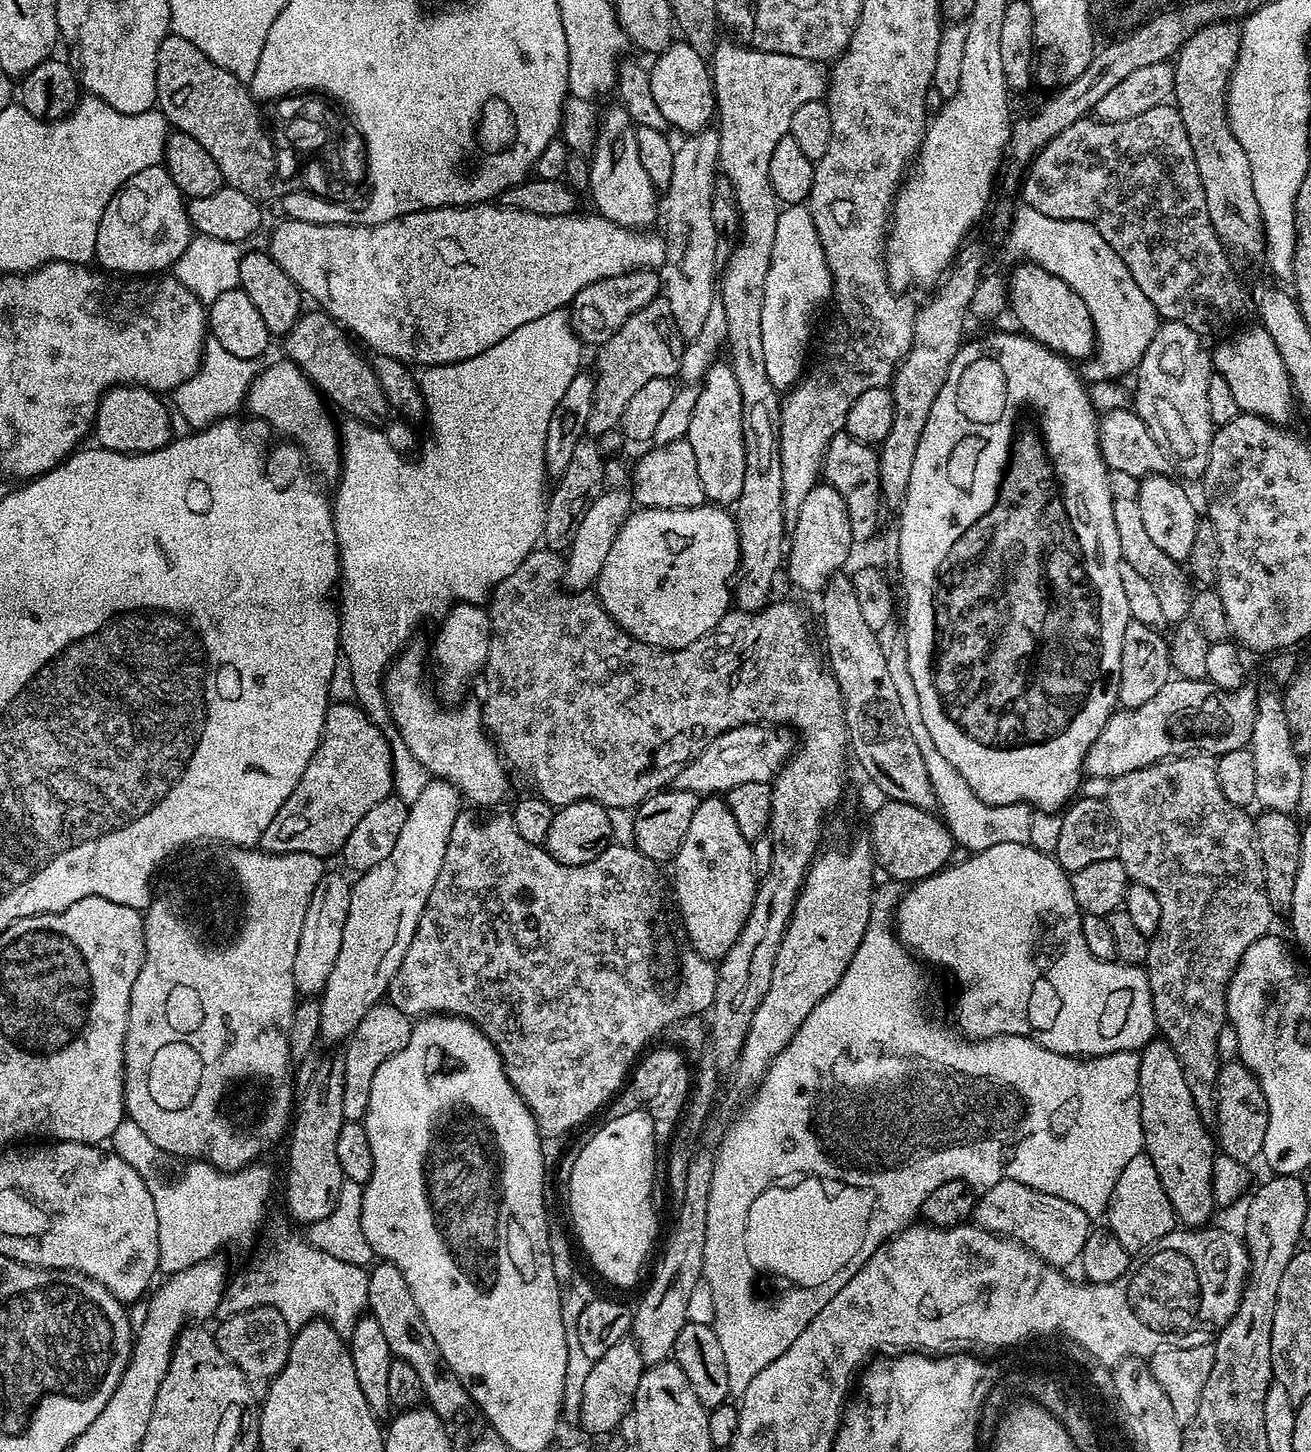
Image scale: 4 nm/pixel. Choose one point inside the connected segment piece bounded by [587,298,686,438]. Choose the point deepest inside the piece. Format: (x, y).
(648, 345)

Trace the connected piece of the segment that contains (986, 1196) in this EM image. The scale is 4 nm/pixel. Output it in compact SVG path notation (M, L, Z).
M1003 1182L979 1193L974 1223L987 1232L1015 1240L1051 1268L1061 1270L1067 1269L1067 1264L1075 1265L1079 1261L1090 1231L1090 1217L1078 1210L1078 1206L1064 1204L1064 1200L1056 1200L1052 1196L1036 1196L1036 1192L1028 1188L1020 1188L1020 1184Z

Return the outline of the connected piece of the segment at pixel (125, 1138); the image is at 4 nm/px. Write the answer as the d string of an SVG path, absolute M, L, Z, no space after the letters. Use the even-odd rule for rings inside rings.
M118 1122L110 1141L111 1151L122 1158L148 1183L158 1213L159 1271L164 1274L181 1272L203 1260L213 1259L219 1248L248 1240L260 1228L268 1199L272 1196L272 1172L264 1162L253 1162L237 1172L226 1172L203 1162L192 1162L181 1176L163 1180L156 1176L156 1163L162 1160L154 1142L146 1138L146 1130L138 1122Z

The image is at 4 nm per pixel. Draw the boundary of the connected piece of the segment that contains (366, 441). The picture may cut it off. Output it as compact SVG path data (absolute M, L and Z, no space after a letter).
M559 308L558 310L550 310L550 314L542 314L542 318L534 318L534 322L530 322L526 326L518 326L518 330L514 330L514 334L506 334L506 338L502 338L502 342L494 342L494 346L490 346L490 350L482 350L482 354L478 354L474 358L466 358L465 360L459 360L453 364L433 364L431 366L425 367L423 371L419 373L418 379L420 382L420 393L424 395L424 411L426 413L426 424L430 426L430 432L432 434L432 445L428 446L419 451L417 455L418 462L405 462L407 460L401 452L394 450L390 445L388 445L388 440L384 437L383 431L379 427L373 426L371 424L363 424L361 420L353 420L351 418L345 419L345 424L342 424L342 459L340 461L340 471L338 473L338 481L340 480L340 485L336 488L336 496L334 492L334 503L332 504L332 517L335 518L335 536L336 542L339 546L339 560L340 560L340 579L338 581L338 611L340 614L340 650L342 656L347 662L350 662L351 677L354 682L354 690L356 695L354 697L355 703L359 708L365 712L370 718L370 722L374 722L374 726L378 726L382 729L384 736L388 740L388 745L392 751L392 787L394 789L395 795L399 796L405 804L412 804L424 790L430 781L430 774L426 770L426 766L422 766L422 762L418 762L418 758L414 758L414 754L410 754L410 750L406 746L406 742L402 742L400 737L400 731L396 729L396 725L392 722L392 715L390 714L390 706L388 705L388 699L384 693L384 675L388 673L388 667L392 665L392 661L404 651L406 645L409 643L408 640L416 632L416 627L427 618L431 612L439 613L441 609L445 607L449 602L463 602L465 604L478 604L483 605L485 601L491 597L493 590L496 589L506 578L510 578L510 574L514 574L514 570L518 570L518 566L522 561L531 554L535 552L538 545L541 543L544 534L544 518L545 510L547 508L547 497L548 497L548 482L547 468L545 466L545 444L546 444L546 433L548 426L550 426L550 418L554 414L554 406L558 406L558 398L562 398L562 394L566 394L566 386L570 386L570 382L574 382L574 378L582 370L582 364L580 364L580 348L582 349L582 342L576 336L576 333L572 331L572 317L570 315L568 308Z

